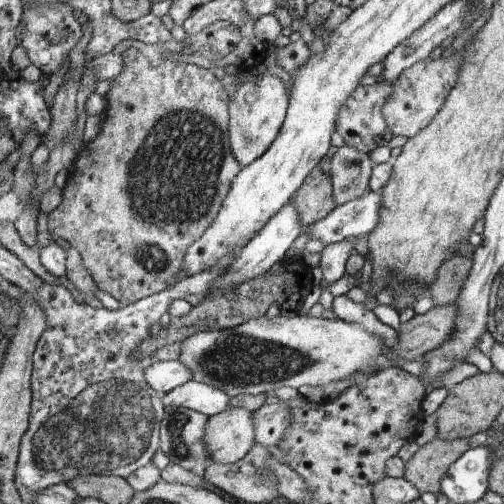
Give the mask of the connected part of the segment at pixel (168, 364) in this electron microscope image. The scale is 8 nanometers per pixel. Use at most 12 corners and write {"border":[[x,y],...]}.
{"border":[[179,360],[147,363],[145,380],[161,395],[192,380]]}

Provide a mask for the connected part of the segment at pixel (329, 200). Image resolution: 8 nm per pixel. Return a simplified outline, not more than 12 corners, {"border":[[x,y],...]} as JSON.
{"border":[[317,167],[292,204],[305,227],[336,208],[331,177]]}

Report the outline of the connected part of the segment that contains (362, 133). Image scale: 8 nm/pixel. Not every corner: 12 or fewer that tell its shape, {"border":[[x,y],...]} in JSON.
{"border":[[392,84],[361,85],[340,110],[337,131],[369,154],[392,134],[384,102]]}

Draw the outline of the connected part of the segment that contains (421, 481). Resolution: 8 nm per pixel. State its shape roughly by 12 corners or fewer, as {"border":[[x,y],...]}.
{"border":[[435,436],[404,462],[401,477],[419,494],[440,490],[467,439]]}

